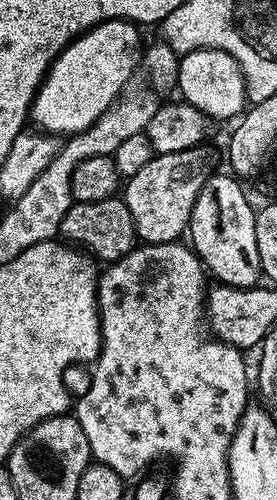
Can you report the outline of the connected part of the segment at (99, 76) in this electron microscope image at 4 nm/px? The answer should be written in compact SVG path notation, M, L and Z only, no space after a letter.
M102 20L88 32L82 32L75 40L63 47L63 53L51 64L47 75L43 77L43 85L31 103L30 119L35 120L34 127L47 134L54 134L60 138L70 138L76 132L84 132L115 100L123 93L124 88L132 83L131 76L141 64L141 44L139 48L140 29L130 20Z

